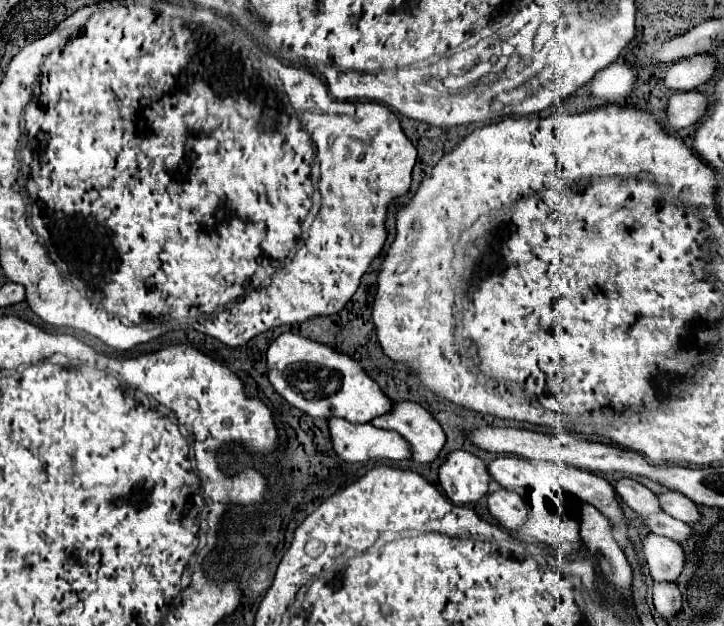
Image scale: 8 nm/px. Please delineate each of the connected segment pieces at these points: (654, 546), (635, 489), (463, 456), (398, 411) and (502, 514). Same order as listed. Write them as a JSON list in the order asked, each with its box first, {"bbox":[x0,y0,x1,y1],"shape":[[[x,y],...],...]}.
[{"bbox":[643,534,685,582],"shape":[[[649,534],[643,544],[643,554],[655,582],[677,582],[685,566],[685,552],[677,542]]]},{"bbox":[617,478,661,518],"shape":[[[631,478],[617,480],[617,494],[621,496],[621,500],[631,510],[635,510],[643,518],[647,518],[649,514],[661,512],[661,506],[659,506],[657,496],[649,488],[645,488],[643,484],[639,484],[639,482],[631,480]]]},{"bbox":[439,450,493,506],"shape":[[[455,450],[439,468],[439,482],[447,498],[453,504],[463,506],[485,498],[493,478],[481,458],[465,450]]]},{"bbox":[371,402,445,462],"shape":[[[413,402],[393,404],[391,414],[379,416],[371,424],[377,428],[399,432],[411,444],[415,462],[437,460],[445,444],[445,434],[437,420],[425,408]]]},{"bbox":[487,488,527,532],"shape":[[[499,488],[497,492],[491,492],[487,496],[487,504],[489,504],[489,512],[491,516],[499,522],[499,526],[503,526],[509,532],[517,532],[521,530],[521,526],[525,524],[527,518],[527,504],[521,496],[517,496],[515,492],[509,492],[505,488]]]}]

